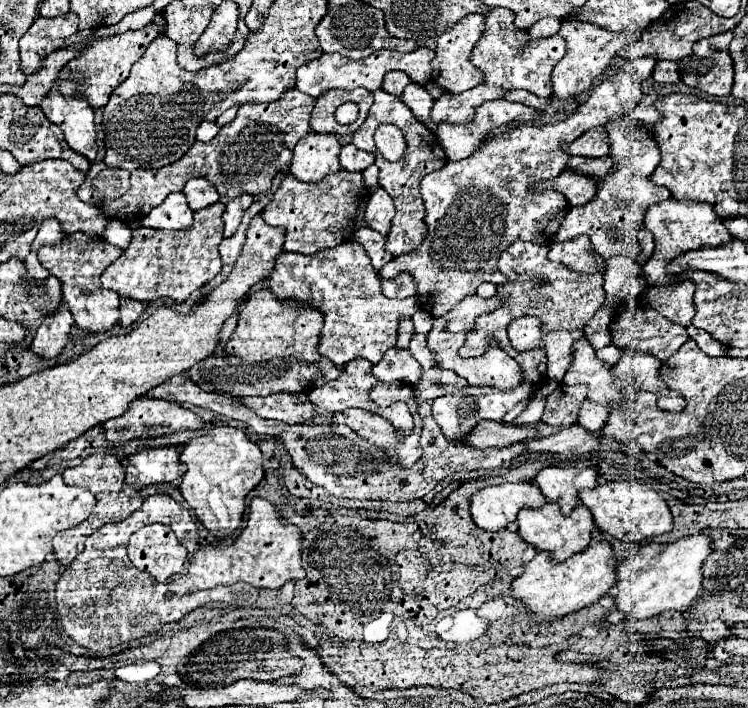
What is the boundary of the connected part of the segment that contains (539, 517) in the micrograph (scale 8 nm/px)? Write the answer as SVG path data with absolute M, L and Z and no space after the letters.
M548 501L544 507L540 509L530 509L530 507L524 507L524 511L518 513L518 533L520 537L534 545L538 551L548 551L552 553L552 559L556 561L564 561L576 553L580 553L582 549L586 549L592 541L590 533L592 533L592 527L594 527L594 521L592 521L592 513L588 507L584 505L576 505L572 515L564 517L560 513L560 507L552 501Z

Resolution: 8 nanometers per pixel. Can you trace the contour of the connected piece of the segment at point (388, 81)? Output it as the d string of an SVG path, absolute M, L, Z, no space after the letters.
M389 72L385 75L382 89L386 91L386 93L390 93L390 95L396 95L396 97L400 97L402 95L402 91L404 91L404 87L410 83L410 79L408 79L408 75L404 72Z

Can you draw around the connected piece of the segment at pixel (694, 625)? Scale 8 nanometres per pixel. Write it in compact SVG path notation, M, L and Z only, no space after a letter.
M690 619L690 621L684 621L684 625L686 625L686 631L692 633L692 637L702 637L708 643L712 643L720 637L732 635L730 625L726 625L722 621L696 621L696 619Z

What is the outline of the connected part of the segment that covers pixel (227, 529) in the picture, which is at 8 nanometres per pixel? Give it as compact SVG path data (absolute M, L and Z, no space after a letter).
M212 425L206 435L196 437L184 445L180 461L188 465L188 471L180 479L178 489L202 525L214 533L220 533L218 537L226 537L238 529L246 509L244 499L264 477L262 453L258 445L236 427Z

